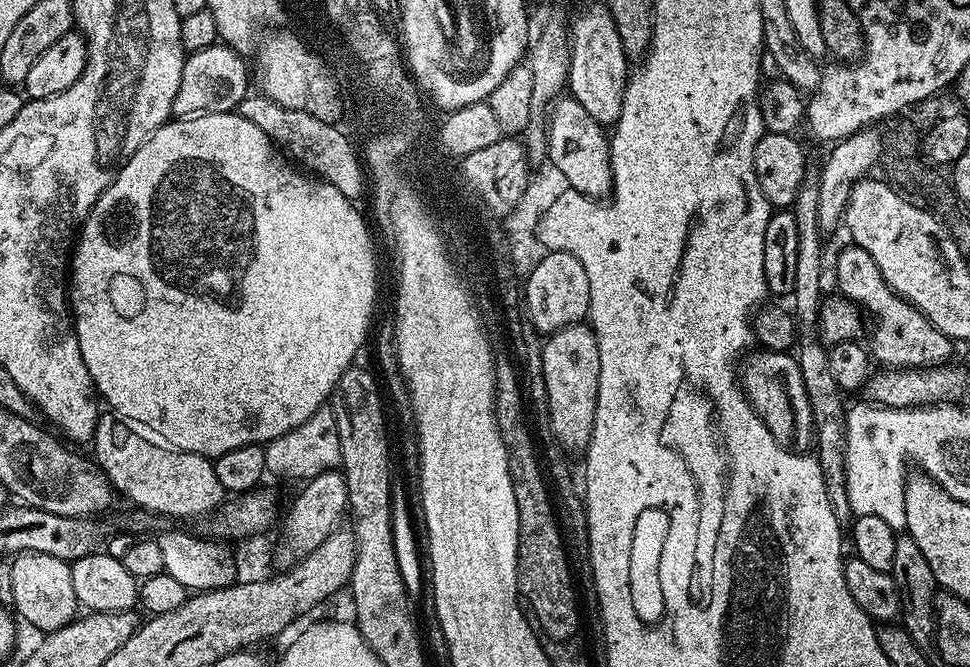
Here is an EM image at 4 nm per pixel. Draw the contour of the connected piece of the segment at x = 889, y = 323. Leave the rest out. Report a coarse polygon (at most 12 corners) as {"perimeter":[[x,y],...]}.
{"perimeter":[[849,243],[839,295],[876,321],[866,340],[884,368],[930,368],[952,356],[943,336]]}

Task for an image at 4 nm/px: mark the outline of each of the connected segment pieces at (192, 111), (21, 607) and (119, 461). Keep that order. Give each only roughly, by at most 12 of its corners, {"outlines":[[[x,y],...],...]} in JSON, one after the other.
{"outlines":[[[223,42],[187,53],[172,116],[239,109],[243,55]],[[21,552],[10,604],[40,634],[77,619],[72,566]],[[111,410],[90,448],[113,489],[196,520],[226,499],[209,457]]]}

